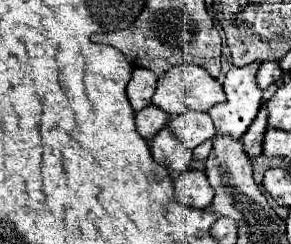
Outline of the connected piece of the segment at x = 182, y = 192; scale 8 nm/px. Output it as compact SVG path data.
M185 171L177 177L177 183L175 183L175 201L183 203L183 205L191 205L195 209L205 209L209 203L211 203L211 185L207 185L207 177L203 171Z

